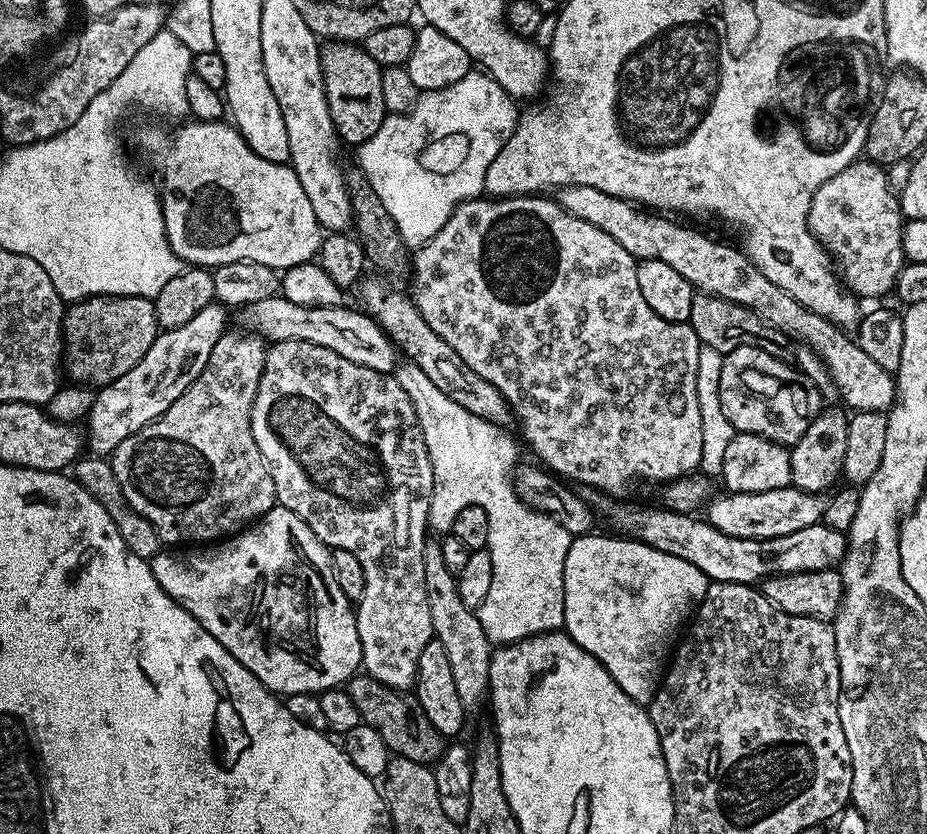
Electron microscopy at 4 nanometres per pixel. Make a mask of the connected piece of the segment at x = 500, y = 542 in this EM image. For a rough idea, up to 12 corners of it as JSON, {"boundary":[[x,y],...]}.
{"boundary":[[403,363],[429,529],[481,506],[489,641],[559,631],[573,537],[522,503],[515,440]]}

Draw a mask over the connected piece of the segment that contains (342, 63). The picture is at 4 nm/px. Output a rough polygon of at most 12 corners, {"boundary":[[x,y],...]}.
{"boundary":[[359,43],[320,65],[336,133],[365,144],[386,115],[382,69]]}

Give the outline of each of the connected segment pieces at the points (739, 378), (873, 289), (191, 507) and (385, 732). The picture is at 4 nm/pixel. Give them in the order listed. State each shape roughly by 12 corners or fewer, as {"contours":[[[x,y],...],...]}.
{"contours":[[[724,353],[720,401],[736,432],[794,445],[821,400],[788,360]],[[867,158],[829,176],[809,230],[848,291],[895,289],[906,217]],[[225,331],[202,374],[111,453],[165,545],[277,503],[252,433],[266,341]],[[373,676],[347,681],[389,753],[435,765],[446,737],[415,695]]]}

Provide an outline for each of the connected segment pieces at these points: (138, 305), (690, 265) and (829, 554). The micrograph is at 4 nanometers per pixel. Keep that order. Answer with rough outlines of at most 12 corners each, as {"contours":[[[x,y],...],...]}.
{"contours":[[[90,296],[64,313],[67,379],[103,386],[156,340],[147,296]],[[594,186],[561,208],[638,262],[746,306],[820,355],[849,409],[882,413],[893,373],[794,302],[739,247]],[[586,496],[615,531],[682,558],[709,581],[836,568],[848,537],[823,522],[734,538],[665,507]]]}

